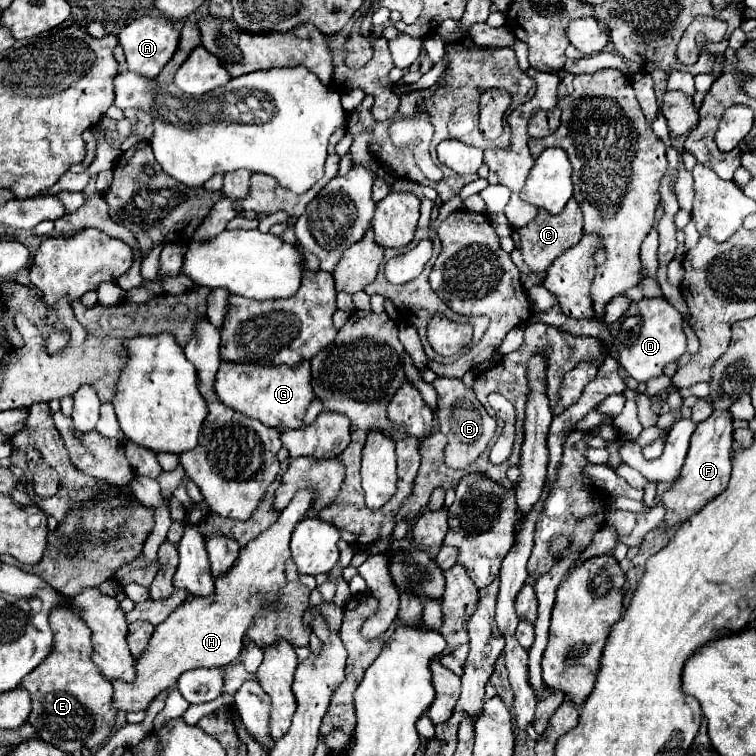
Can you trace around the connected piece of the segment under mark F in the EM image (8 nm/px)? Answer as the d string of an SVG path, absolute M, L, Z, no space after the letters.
M715 411L717 417L709 417L701 421L691 435L691 447L687 451L679 481L671 485L661 497L659 503L667 509L661 525L657 531L667 531L669 527L687 521L691 515L695 515L703 505L707 505L711 499L715 499L723 489L727 489L729 475L731 475L731 443L733 443L733 425L731 425L731 413L729 411Z

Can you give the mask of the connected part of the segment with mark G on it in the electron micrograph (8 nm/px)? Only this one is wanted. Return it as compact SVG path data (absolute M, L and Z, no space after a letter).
M221 361L215 379L217 399L253 419L259 419L267 427L289 427L299 429L303 425L305 411L313 401L315 393L311 389L311 363L303 361L299 367L261 367L261 365L241 365Z

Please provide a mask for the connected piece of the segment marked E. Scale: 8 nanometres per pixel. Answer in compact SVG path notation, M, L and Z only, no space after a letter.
M57 607L51 609L49 623L55 645L47 661L43 661L39 669L33 669L21 683L33 703L29 723L35 727L39 739L65 753L81 751L81 747L95 749L111 735L111 725L117 715L111 707L113 685L91 661L91 631L83 625L79 615L69 607Z

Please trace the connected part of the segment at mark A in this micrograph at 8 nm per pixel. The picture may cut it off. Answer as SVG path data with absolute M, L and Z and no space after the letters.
M159 15L159 17L139 17L133 23L129 23L119 33L119 43L127 57L127 69L139 71L141 75L155 79L161 69L171 61L177 45L179 45L179 27L175 21Z

